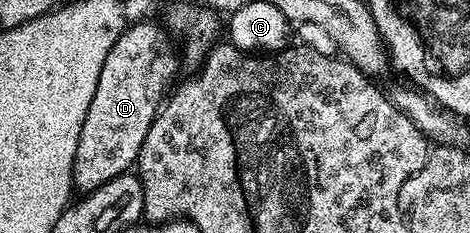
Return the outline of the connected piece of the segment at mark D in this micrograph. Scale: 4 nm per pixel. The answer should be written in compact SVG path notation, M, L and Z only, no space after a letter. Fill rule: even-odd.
M142 20L139 24L131 23L122 31L112 50L108 50L108 58L104 58L100 82L96 82L96 94L92 94L92 102L80 132L80 142L76 142L74 187L79 193L95 192L104 186L104 182L112 182L112 178L127 175L137 165L144 138L167 99L177 72L178 56L174 53L174 44L160 25Z

